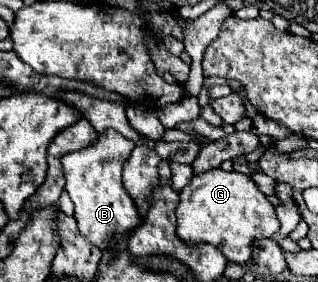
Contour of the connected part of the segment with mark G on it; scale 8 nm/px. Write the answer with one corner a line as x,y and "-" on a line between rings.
220,167
210,169
208,173
196,173
192,181
180,191
176,219
176,233
182,241
190,245
202,241
212,243
226,255
228,261
240,265
250,259
256,239
272,237
280,229
274,205
260,189
256,189
252,177
238,171
224,171

